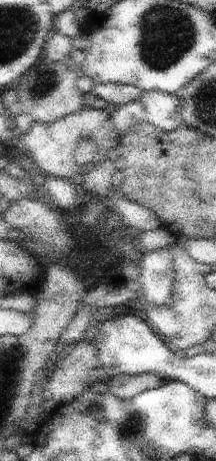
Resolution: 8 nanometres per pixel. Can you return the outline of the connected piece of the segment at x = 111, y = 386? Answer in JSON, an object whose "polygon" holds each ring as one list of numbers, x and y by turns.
{"polygon":[[142,372,138,375,115,375,106,383,108,392,120,399,132,399,139,393,160,387,166,380,155,373]]}

